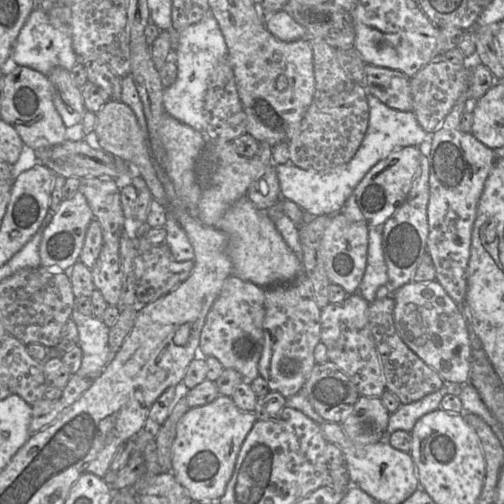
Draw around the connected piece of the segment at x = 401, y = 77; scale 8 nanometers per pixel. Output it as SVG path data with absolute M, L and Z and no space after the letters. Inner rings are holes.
M366 64L360 84L368 95L377 97L393 109L413 110L410 78L400 71Z

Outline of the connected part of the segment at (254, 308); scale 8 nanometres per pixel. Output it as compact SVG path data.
M230 275L206 316L198 347L200 356L216 358L223 368L238 371L250 384L259 375L264 317L265 289Z

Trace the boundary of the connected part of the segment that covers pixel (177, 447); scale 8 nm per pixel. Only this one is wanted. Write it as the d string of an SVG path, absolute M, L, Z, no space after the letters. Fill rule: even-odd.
M223 395L204 406L189 408L183 414L178 421L172 444L171 473L186 489L192 501L216 503L222 497L233 474L241 445L256 420L254 412L238 409L231 397Z

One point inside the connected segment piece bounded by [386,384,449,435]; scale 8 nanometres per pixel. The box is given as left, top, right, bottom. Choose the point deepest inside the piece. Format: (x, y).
(405, 417)

